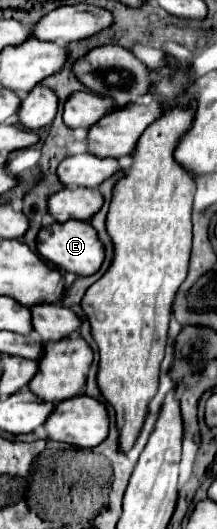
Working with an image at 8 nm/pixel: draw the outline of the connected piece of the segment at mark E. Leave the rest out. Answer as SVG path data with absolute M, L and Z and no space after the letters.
M68 220L64 224L54 222L50 226L44 226L38 234L36 244L38 244L38 252L42 258L46 258L54 266L64 268L66 272L76 274L76 276L94 274L104 260L104 248L96 236L96 230L92 228L92 224L82 222L82 220Z

